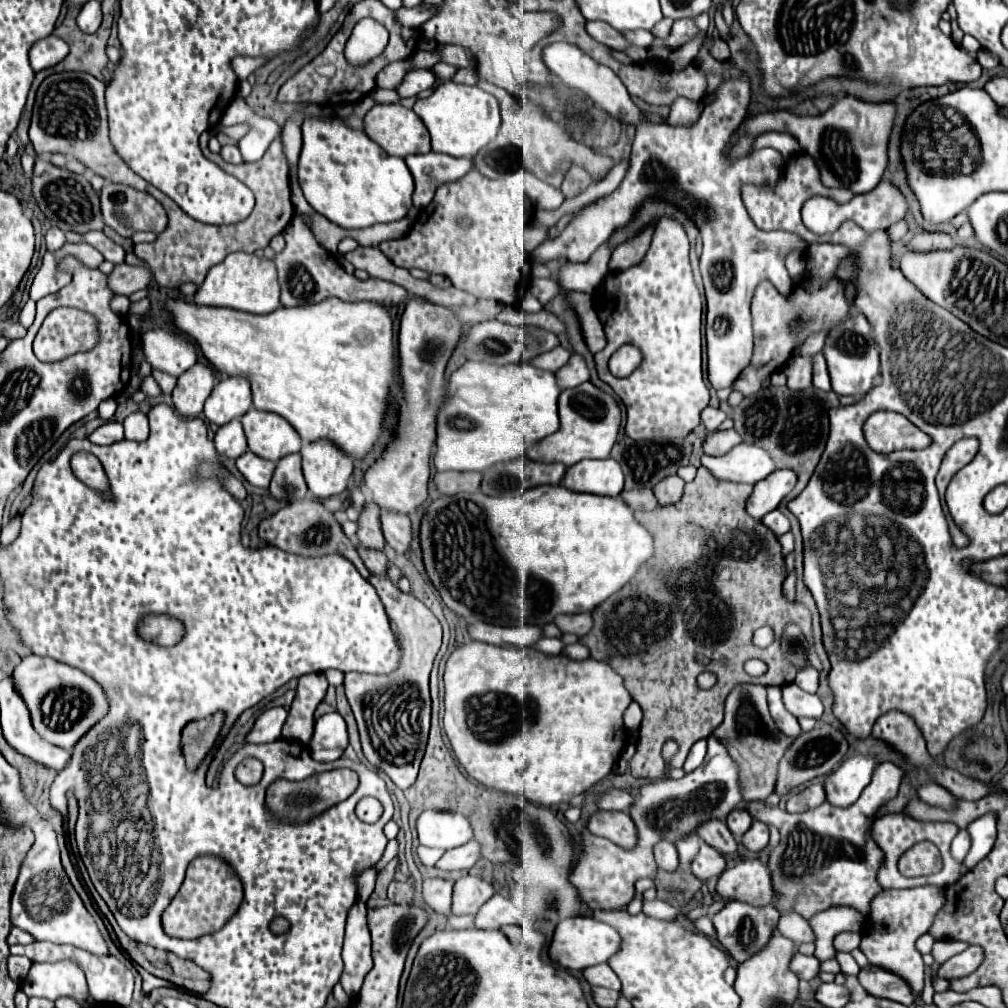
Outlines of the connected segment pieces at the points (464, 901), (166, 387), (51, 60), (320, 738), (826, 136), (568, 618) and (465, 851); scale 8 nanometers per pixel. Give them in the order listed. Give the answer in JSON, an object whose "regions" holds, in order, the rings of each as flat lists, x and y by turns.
{"regions":[[[464,875,454,885,454,901,452,901,452,913,464,915,464,913,478,913,478,909,494,895,492,883,488,883,482,877,476,875]],[[158,369,152,371,152,375,154,375,154,379,158,381,162,393,172,393,172,389,176,387,176,377,172,377,172,375,164,373,164,371,158,371]],[[48,35,46,39,34,43,34,47,30,49,30,65,34,71,54,67,68,55,68,51,70,51,68,43,64,43,56,35]],[[328,713,316,719,314,735,310,741,312,759,326,763,336,761,342,757,344,749,348,747,348,731,346,721,340,713]],[[854,97,840,99,834,107,818,117,796,117,792,113,758,113,746,119,740,131,760,135,766,131,788,131,800,141,804,153,808,153,818,171,820,181,826,187,844,187,854,195,870,193,882,179,888,163,888,137,896,115,894,103,864,103]],[[580,613,580,615,560,615,558,619,554,619,554,623,560,627,562,633,576,633,580,637,588,635,588,631,592,629,594,621,590,613]],[[470,841,462,847,450,849,444,853,444,857,436,863,438,869,446,869,446,871,462,871,462,869,470,869,474,867,474,863,480,857,480,843,478,841]]]}

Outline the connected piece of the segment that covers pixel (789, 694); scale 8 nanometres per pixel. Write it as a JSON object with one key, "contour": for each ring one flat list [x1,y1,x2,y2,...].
{"contour":[[794,683,782,687,784,693,784,705,794,717,814,717,820,719,824,713,824,705,818,695,810,695,796,687]]}

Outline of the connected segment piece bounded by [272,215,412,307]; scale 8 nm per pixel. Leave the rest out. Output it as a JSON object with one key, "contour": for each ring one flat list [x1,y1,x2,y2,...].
{"contour":[[294,215,290,225,282,231,286,239,284,251,276,253,272,259,278,271,278,283,282,289,280,301,284,307,296,307,296,305,310,305,310,303,320,303,326,297,338,297,342,301,378,301,382,305,394,305,400,301,408,301,412,295,408,295,400,285,370,277,366,281,360,281,358,277,350,275,344,271,340,261,330,253,330,263,328,263,328,251,314,239,310,229,306,227,304,219,300,215]]}

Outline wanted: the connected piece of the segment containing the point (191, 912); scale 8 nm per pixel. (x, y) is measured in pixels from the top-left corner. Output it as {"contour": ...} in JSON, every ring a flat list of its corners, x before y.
{"contour":[[198,857,190,863,178,895,164,911,162,927,170,937,198,939,202,935,210,935,222,929,228,923,228,919,238,911,240,903,242,903,242,883,232,871,232,867,218,857]]}

